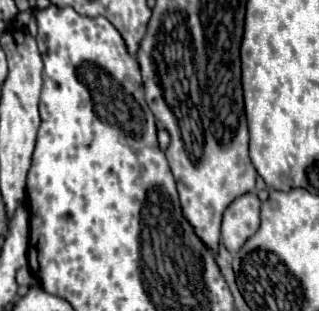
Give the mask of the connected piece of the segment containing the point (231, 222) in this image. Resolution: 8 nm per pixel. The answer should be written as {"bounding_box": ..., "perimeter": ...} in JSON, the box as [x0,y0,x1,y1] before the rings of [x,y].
{"bounding_box":[222,193,260,253],"perimeter":[[[254,193],[234,199],[222,219],[222,243],[230,253],[236,253],[248,235],[254,235],[260,227],[260,199]]]}

